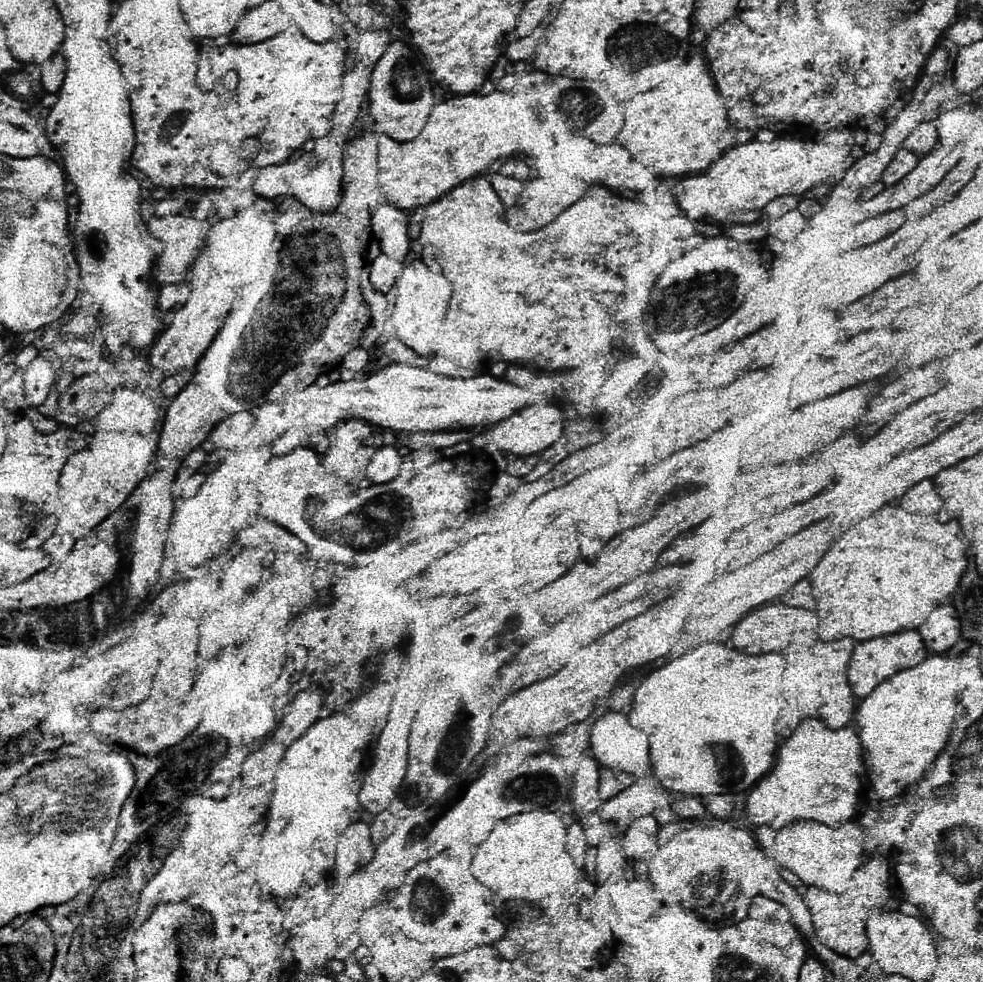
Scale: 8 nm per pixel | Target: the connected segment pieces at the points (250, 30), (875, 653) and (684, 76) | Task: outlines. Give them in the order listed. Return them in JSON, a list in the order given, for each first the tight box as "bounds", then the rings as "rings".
[{"bounds":[234,1,292,45],"rings":[[[266,1],[260,7],[250,9],[242,21],[236,27],[234,39],[242,45],[252,43],[264,43],[282,31],[286,31],[292,25],[292,21],[286,17],[282,7],[274,1]]]},{"bounds":[848,629,926,697],"rings":[[[902,629],[902,631],[890,633],[888,637],[874,637],[874,639],[860,641],[856,645],[852,661],[850,661],[850,671],[848,671],[850,685],[852,685],[854,693],[858,693],[860,697],[866,697],[882,679],[890,677],[892,673],[896,673],[900,669],[920,663],[924,659],[924,655],[926,655],[924,643],[914,629]]]},{"bounds":[618,55,729,178],"rings":[[[700,55],[690,56],[684,65],[678,67],[678,71],[666,77],[666,81],[662,81],[658,87],[654,87],[652,91],[638,93],[626,103],[626,125],[622,133],[618,135],[618,141],[626,149],[630,149],[630,153],[638,161],[648,165],[652,173],[661,175],[661,177],[677,175],[674,177],[676,178],[708,170],[720,151],[718,149],[720,137],[729,126],[727,109],[724,107],[722,95],[714,84],[715,81],[711,77],[706,60]]]}]

